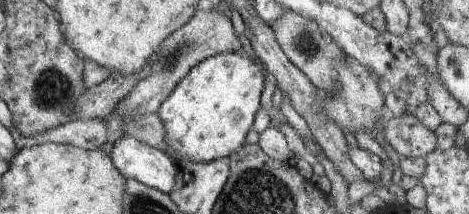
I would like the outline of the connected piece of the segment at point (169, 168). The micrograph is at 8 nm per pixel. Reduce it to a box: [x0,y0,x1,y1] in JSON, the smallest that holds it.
[110,135,179,193]

